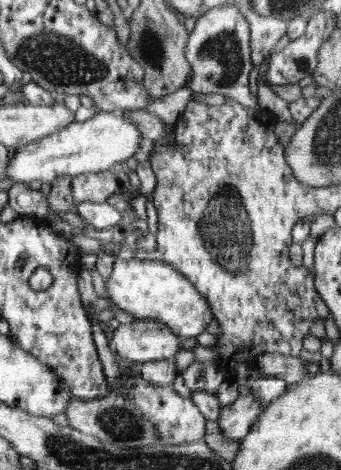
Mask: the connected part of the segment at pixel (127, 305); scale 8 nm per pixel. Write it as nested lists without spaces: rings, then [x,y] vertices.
[[[117,257],[111,276],[105,281],[105,289],[117,309],[137,320],[163,323],[177,337],[195,338],[213,319],[211,312],[214,309],[207,303],[206,297],[183,273],[161,261],[134,257],[126,261]]]

